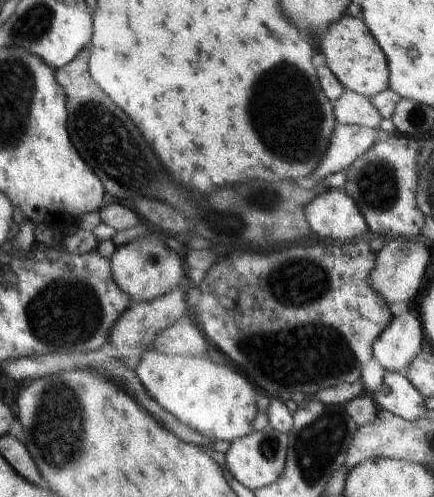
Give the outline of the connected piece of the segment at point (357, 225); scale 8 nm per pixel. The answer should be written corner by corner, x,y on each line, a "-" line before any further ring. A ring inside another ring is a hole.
340,188
320,192
315,200
309,202
305,208
305,220
307,220
311,230
320,238
332,238
337,242
356,241
368,228
363,214
359,212
355,202

